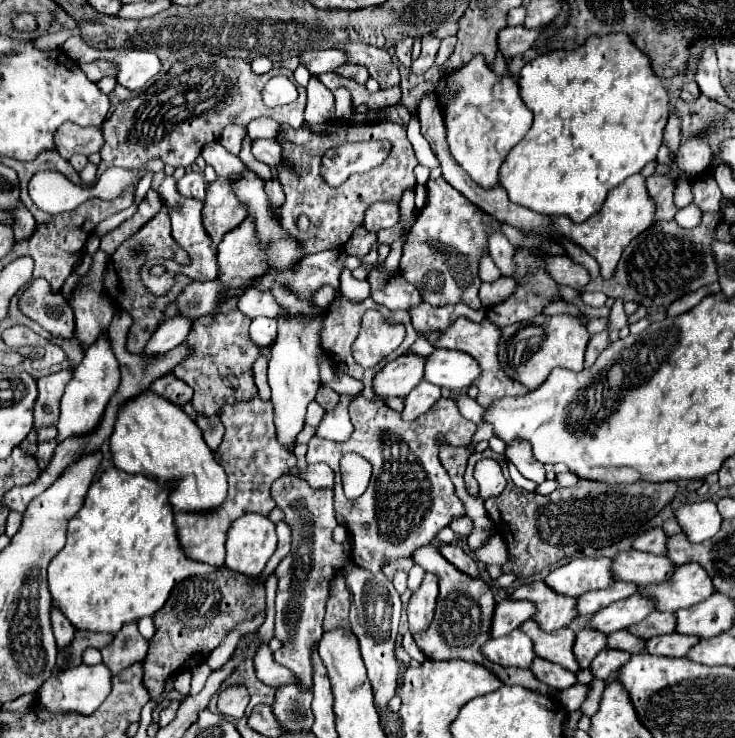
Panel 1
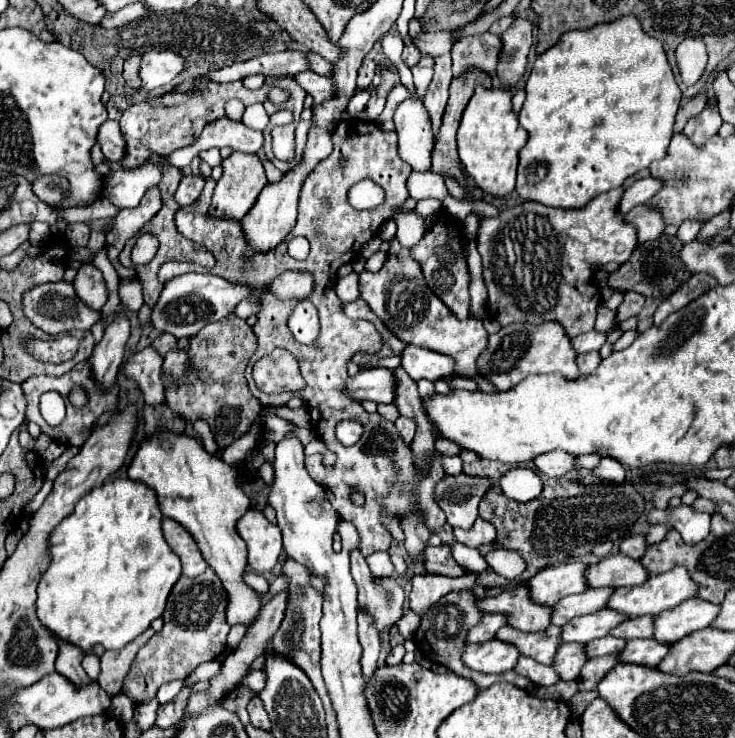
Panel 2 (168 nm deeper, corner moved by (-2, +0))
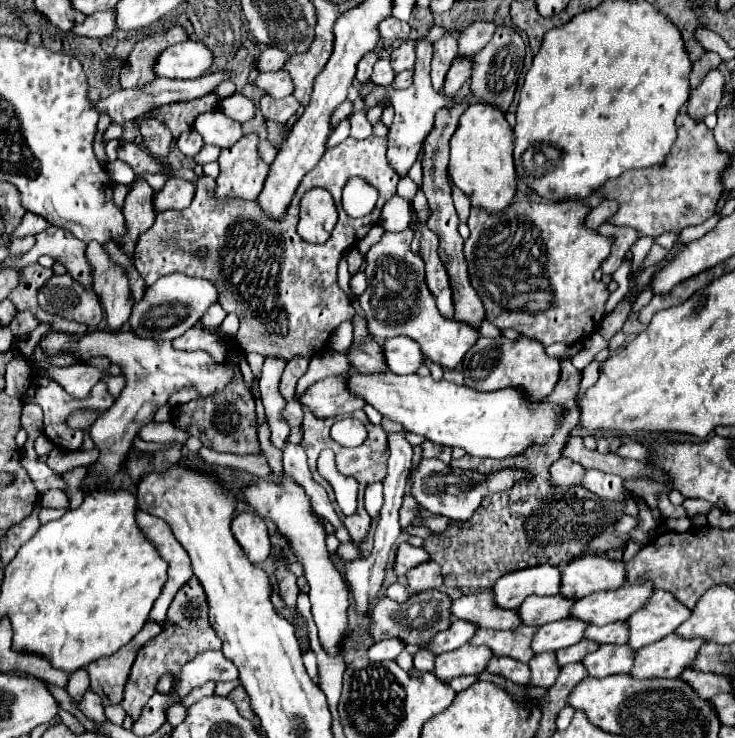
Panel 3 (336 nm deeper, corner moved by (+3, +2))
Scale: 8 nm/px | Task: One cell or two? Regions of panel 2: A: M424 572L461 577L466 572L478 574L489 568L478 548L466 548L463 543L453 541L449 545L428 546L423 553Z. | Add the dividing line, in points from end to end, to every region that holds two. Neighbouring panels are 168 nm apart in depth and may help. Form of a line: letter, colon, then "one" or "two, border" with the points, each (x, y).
A: two, border (448, 545), (451, 555), (466, 571)

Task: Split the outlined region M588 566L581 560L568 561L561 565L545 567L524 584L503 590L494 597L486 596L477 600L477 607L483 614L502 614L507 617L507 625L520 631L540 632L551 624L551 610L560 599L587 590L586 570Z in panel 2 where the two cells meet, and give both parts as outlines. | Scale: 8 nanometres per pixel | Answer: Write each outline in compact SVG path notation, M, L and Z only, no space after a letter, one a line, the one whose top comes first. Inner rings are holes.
M581 560L568 561L561 565L545 567L533 575L524 585L531 601L537 605L554 607L560 599L587 590L586 570Z
M524 584L503 590L494 597L477 600L477 607L483 614L506 615L507 625L520 631L540 632L551 624L552 607L531 601Z

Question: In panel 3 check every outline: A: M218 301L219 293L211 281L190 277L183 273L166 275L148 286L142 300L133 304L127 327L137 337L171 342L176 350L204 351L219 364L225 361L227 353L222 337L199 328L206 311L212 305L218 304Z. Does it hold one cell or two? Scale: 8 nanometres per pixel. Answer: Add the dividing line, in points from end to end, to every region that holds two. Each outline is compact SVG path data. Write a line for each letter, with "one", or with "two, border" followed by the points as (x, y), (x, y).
A: two, border (198, 325), (189, 328), (180, 336), (170, 341)

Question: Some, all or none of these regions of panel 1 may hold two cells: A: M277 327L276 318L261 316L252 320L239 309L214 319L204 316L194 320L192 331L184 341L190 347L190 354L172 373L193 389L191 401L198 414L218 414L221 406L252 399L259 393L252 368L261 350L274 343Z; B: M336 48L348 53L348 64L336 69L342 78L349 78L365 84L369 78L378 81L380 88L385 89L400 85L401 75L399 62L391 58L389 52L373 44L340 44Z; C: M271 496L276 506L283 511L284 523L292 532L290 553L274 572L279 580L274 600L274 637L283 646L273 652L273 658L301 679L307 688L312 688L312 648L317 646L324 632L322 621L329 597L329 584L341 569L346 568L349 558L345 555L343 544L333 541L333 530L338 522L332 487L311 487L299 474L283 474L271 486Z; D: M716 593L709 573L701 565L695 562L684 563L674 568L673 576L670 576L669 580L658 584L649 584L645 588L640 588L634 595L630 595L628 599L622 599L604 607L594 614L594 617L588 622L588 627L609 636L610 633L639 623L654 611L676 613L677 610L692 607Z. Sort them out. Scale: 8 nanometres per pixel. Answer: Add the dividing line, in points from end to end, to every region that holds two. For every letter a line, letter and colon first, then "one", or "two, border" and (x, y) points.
A: two, border (252, 320), (249, 325), (249, 335), (261, 349)
B: two, border (348, 63), (363, 65), (370, 77)
C: one
D: two, border (639, 591), (654, 600), (656, 610)

